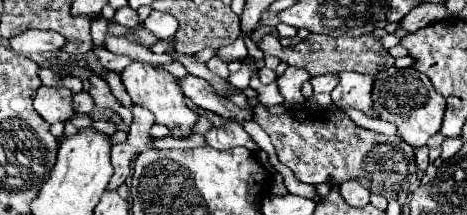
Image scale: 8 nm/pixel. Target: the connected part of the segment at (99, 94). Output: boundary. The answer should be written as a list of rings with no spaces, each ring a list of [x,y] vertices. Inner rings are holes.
[[[93,74],[93,76],[89,78],[89,82],[91,82],[89,94],[93,96],[95,104],[97,104],[99,108],[109,108],[109,110],[117,112],[117,114],[121,116],[121,120],[123,120],[125,124],[129,124],[129,122],[131,122],[131,110],[129,110],[129,108],[125,108],[121,102],[117,102],[117,100],[115,100],[115,96],[111,94],[111,90],[109,90],[107,82],[105,82],[103,78],[99,78],[97,74]]]

